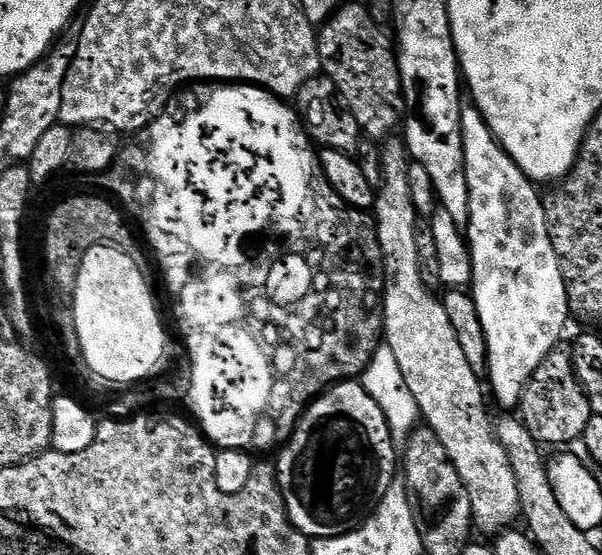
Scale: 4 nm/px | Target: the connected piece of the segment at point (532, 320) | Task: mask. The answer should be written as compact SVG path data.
M463 107L460 134L464 138L464 174L468 178L470 199L470 220L464 226L464 235L472 258L472 295L480 314L480 326L484 326L488 388L492 396L494 391L502 410L514 410L521 405L526 384L532 374L536 374L540 362L563 343L566 323L572 320L570 299L558 255L548 234L546 205L540 192L538 196L535 181L527 178L512 162L478 108Z

